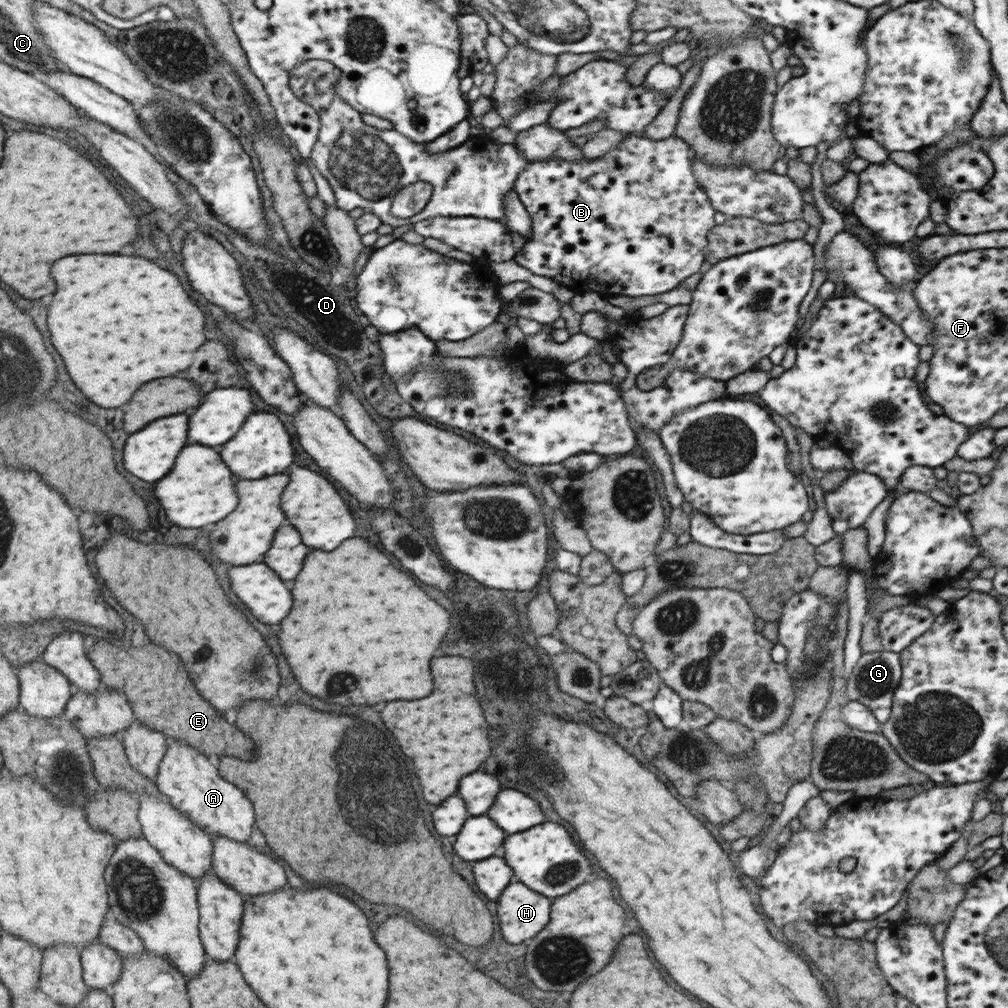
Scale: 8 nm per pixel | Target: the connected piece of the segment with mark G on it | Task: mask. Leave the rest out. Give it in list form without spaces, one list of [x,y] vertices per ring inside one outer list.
[[[891,651],[864,653],[858,660],[846,683],[846,694],[850,701],[869,706],[881,723],[887,722],[892,712],[894,691],[901,681],[899,654]]]

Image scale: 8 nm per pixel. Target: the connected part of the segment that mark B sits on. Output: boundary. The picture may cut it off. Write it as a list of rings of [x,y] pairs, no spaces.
[[[643,134],[642,136],[630,136],[606,157],[576,160],[576,162],[568,162],[560,158],[531,161],[526,164],[527,168],[514,184],[514,190],[532,219],[532,238],[525,244],[522,252],[515,254],[514,260],[520,266],[530,270],[532,274],[554,279],[557,283],[573,290],[575,294],[597,292],[606,297],[613,295],[654,296],[654,294],[662,294],[676,288],[682,280],[698,272],[700,266],[704,264],[704,250],[707,250],[706,244],[709,244],[706,242],[706,234],[709,234],[714,228],[714,214],[716,214],[708,193],[703,190],[699,178],[695,176],[692,157],[692,150],[680,137],[672,135],[666,140],[654,141]]]

